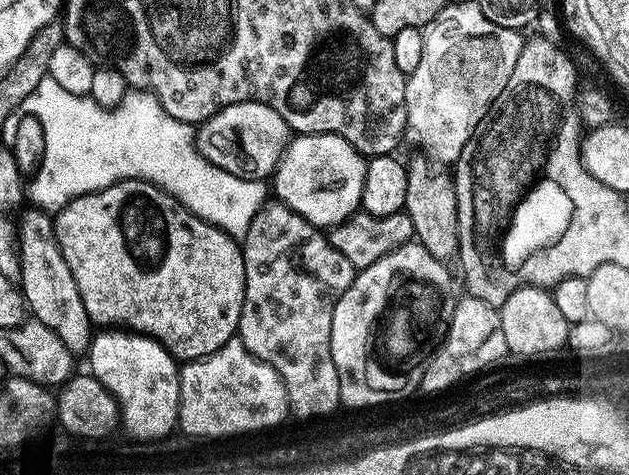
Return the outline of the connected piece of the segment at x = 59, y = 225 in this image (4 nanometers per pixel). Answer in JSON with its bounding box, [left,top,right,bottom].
[53,176,246,363]

